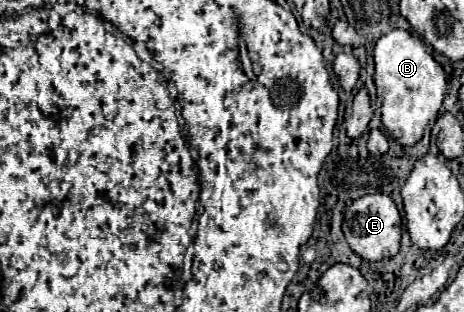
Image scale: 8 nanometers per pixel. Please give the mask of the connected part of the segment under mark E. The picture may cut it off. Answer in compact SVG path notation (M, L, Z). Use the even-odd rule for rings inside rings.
M368 194L354 200L352 206L344 214L342 230L350 248L364 260L370 260L370 262L384 260L384 258L396 256L400 250L402 218L394 200L388 194Z

